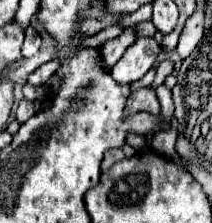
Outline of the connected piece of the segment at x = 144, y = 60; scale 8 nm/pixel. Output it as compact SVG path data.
M140 37L136 39L122 59L112 67L114 79L118 83L134 83L144 77L144 73L154 65L156 57L160 53L160 45L156 43L154 37Z

